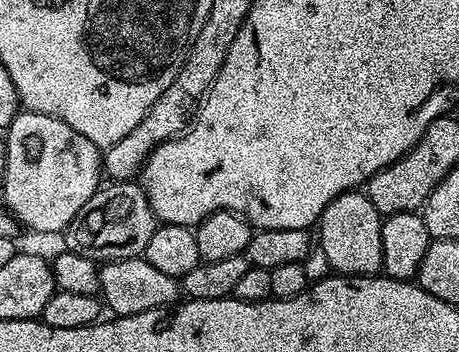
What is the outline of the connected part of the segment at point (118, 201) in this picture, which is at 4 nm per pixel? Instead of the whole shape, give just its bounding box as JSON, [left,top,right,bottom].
[65,182,156,262]

